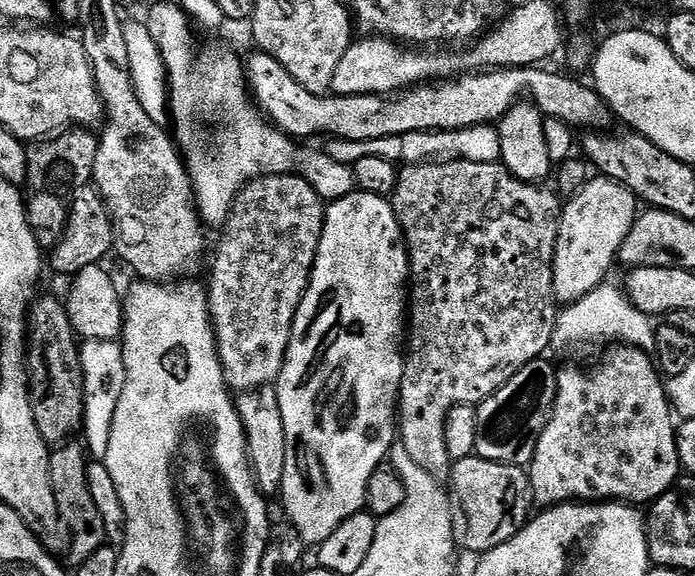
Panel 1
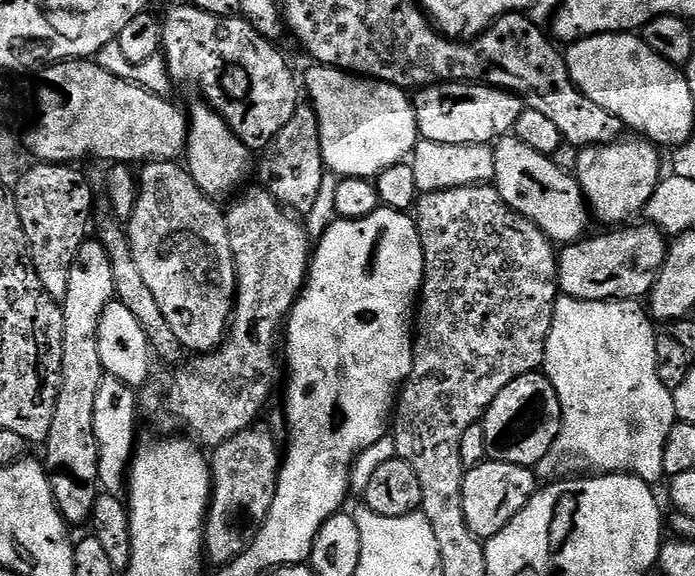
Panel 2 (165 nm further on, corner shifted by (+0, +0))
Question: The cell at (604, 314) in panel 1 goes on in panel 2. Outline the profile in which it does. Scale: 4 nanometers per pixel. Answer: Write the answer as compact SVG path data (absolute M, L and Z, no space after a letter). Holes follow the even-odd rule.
M563 294L557 295L550 334L544 347L542 371L558 394L562 418L560 419L560 433L550 454L546 454L546 458L542 458L542 462L538 462L535 466L534 471L541 481L555 481L561 474L571 473L568 472L571 468L592 468L588 470L596 474L631 474L653 486L659 485L659 480L665 479L664 447L666 438L670 438L670 430L677 424L678 419L675 412L673 389L662 386L662 378L658 378L658 366L654 362L654 346L658 335L658 328L655 327L657 328L657 325L648 315L647 307L640 300L579 300Z

